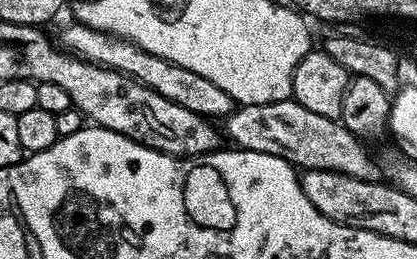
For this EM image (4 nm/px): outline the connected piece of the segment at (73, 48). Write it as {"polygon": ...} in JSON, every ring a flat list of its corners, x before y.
{"polygon":[[70,21,70,24,62,31,60,43,65,50,79,59,87,59,89,63,99,63,113,71,124,73,160,93,160,97,168,97,168,101,176,101,176,105,184,105,184,109,192,109,192,113,203,115,211,121,225,120,227,115,235,109,235,101,215,85,208,81,208,77,200,77,200,73,192,73,192,69,184,69,172,61,164,61,164,57,156,57,154,53,148,53,137,47,132,41,118,39,109,31,97,31,91,27,85,27,83,23]]}

